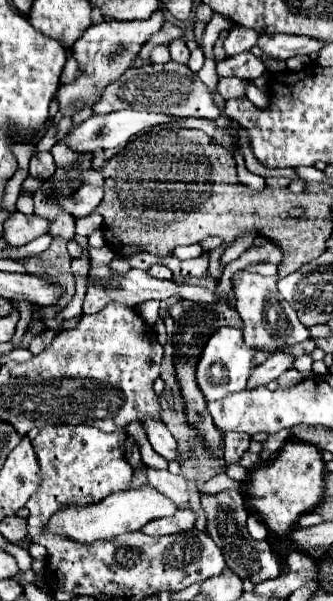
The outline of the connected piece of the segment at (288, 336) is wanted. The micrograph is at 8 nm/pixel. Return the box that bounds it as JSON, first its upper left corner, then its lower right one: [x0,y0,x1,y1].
[232,271,310,353]

